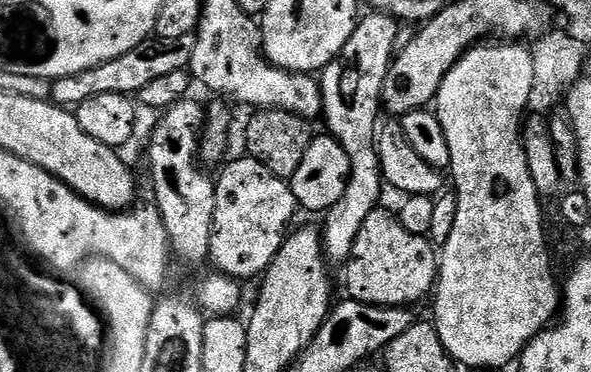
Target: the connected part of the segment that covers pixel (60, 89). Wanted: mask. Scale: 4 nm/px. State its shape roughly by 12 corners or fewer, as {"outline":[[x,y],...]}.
{"outline":[[195,35],[148,37],[93,69],[54,80],[74,109],[102,95],[138,96],[189,68]]}

